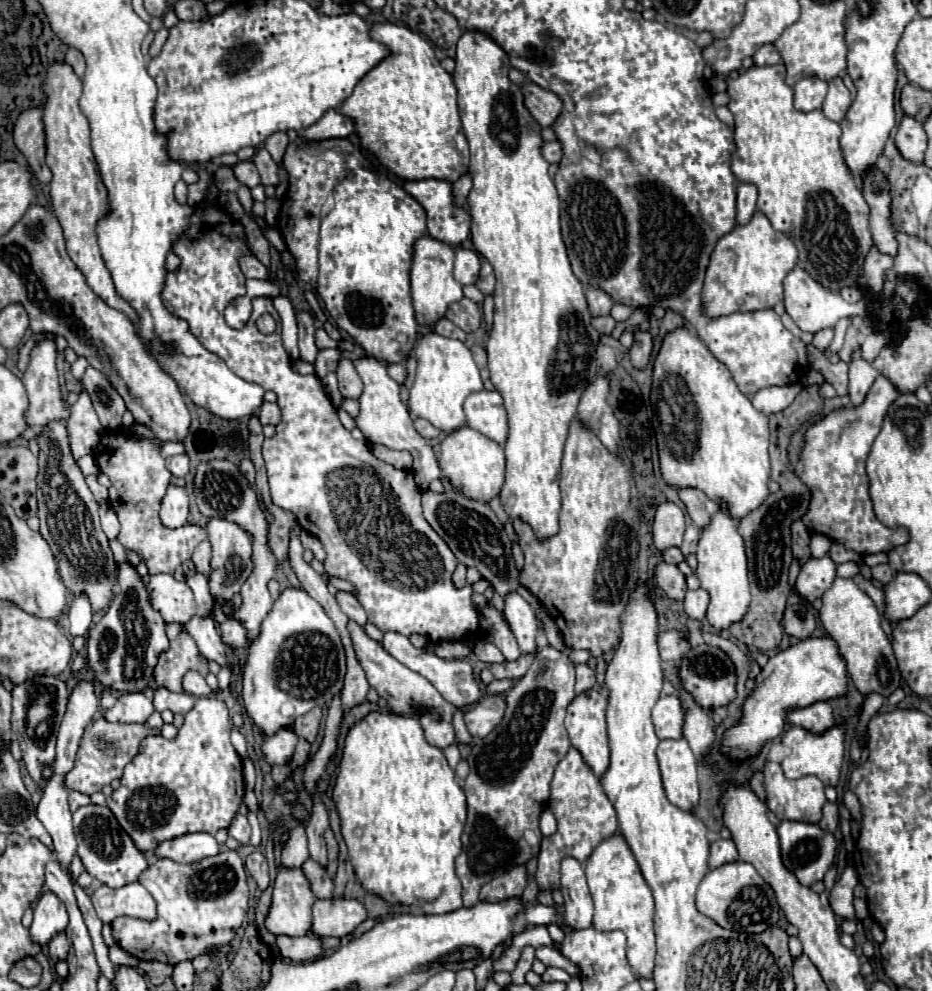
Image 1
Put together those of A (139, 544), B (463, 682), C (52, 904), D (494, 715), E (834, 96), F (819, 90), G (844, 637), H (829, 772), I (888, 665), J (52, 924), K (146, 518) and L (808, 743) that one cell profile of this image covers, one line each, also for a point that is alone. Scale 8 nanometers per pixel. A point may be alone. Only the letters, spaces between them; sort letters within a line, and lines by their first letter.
A K
B
C J
D
E
F
G I
H L

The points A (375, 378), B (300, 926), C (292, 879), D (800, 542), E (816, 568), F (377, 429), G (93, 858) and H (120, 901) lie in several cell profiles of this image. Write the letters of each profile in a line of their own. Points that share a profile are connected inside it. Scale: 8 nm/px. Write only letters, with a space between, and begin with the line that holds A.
A F
B C
D
E
G
H

